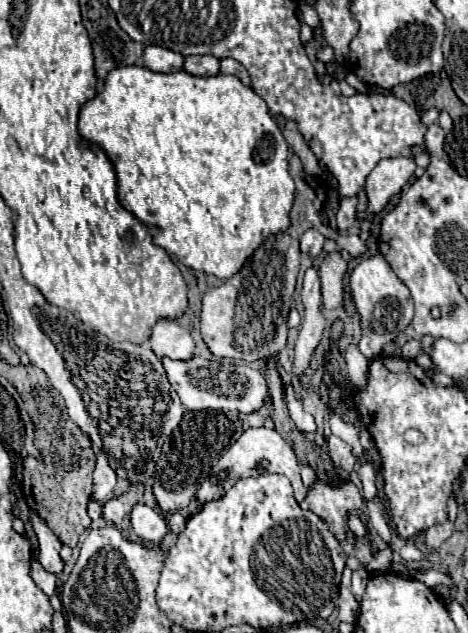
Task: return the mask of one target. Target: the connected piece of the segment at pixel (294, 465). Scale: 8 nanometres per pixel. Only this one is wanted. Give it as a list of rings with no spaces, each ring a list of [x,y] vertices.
[[[258,427],[258,429],[248,429],[248,431],[244,431],[242,437],[218,459],[218,463],[216,463],[216,465],[212,467],[212,471],[210,471],[210,477],[206,477],[204,483],[202,483],[202,487],[198,489],[196,499],[198,499],[200,503],[208,503],[208,501],[220,499],[220,497],[226,493],[226,489],[228,489],[236,479],[252,477],[252,475],[262,475],[262,473],[280,473],[280,475],[286,475],[286,477],[292,481],[296,499],[302,501],[302,499],[306,497],[306,487],[302,485],[300,467],[298,467],[298,461],[296,461],[296,455],[294,455],[292,447],[286,445],[286,441],[284,441],[274,429]]]

